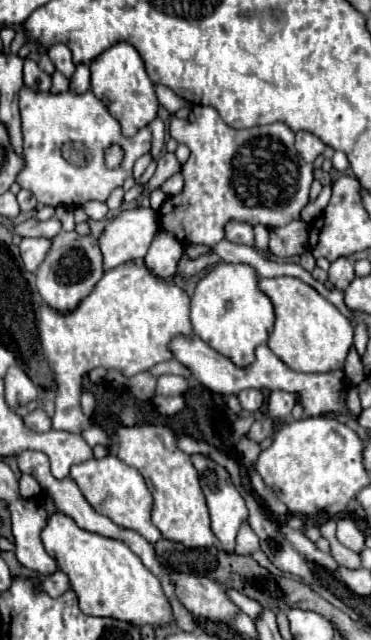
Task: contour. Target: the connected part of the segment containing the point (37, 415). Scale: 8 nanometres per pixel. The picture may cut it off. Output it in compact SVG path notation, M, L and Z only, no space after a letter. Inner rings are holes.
M37 408L33 412L29 412L25 416L25 424L33 430L33 432L47 432L51 430L51 418L45 414L43 408Z

